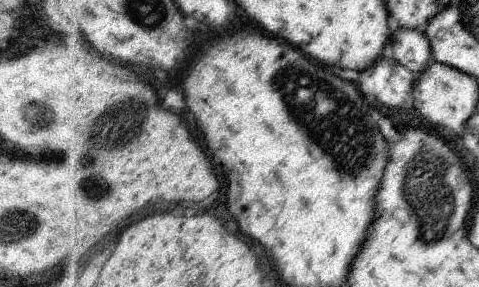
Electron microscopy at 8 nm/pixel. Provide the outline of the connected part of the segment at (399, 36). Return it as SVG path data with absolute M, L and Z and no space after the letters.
M398 28L392 34L392 56L414 76L421 75L433 60L433 50L426 35L417 30Z

